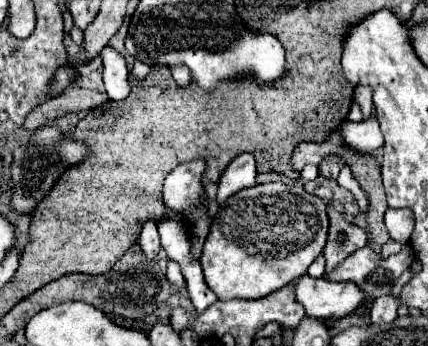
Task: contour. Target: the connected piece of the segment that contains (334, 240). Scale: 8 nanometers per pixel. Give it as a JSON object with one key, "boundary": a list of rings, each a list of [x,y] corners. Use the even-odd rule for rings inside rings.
{"boundary":[[[328,204],[328,218],[330,228],[322,254],[326,258],[326,270],[334,270],[338,262],[342,262],[348,254],[352,254],[352,250],[364,248],[368,244],[368,234],[364,228],[346,222],[344,216],[330,204]]]}

